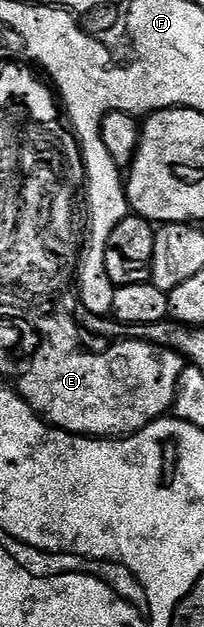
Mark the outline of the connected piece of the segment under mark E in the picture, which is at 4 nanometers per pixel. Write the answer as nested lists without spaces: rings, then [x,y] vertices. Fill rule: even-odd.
[[[73,324],[56,326],[37,348],[36,355],[32,358],[32,367],[20,378],[20,397],[48,425],[65,430],[67,434],[112,440],[117,436],[131,436],[136,431],[143,430],[173,409],[176,389],[186,365],[180,355],[149,342],[131,340],[120,340],[109,345],[112,347],[105,354],[83,354],[76,350],[76,329]]]

